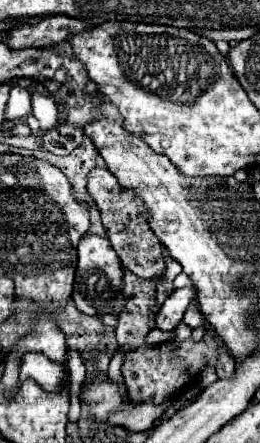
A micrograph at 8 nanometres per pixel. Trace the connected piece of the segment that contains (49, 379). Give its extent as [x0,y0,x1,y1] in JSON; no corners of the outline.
[19,353,67,393]

